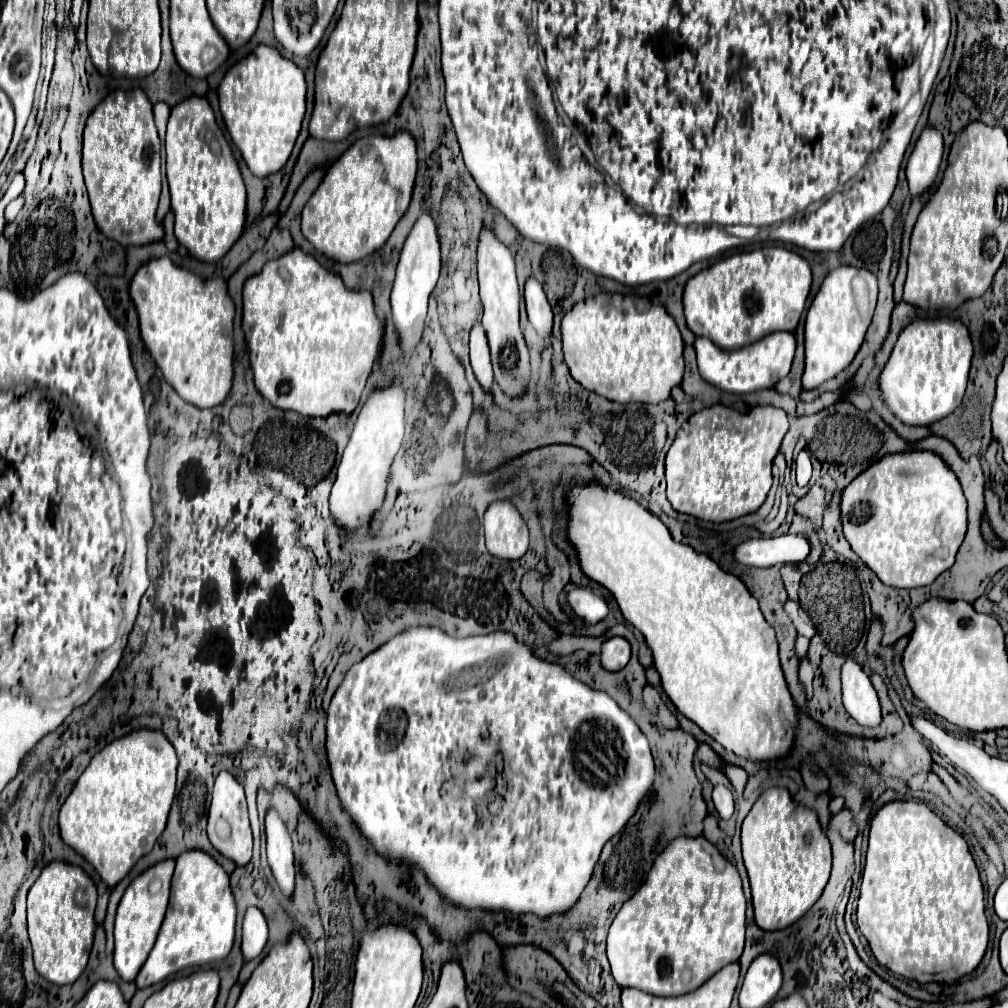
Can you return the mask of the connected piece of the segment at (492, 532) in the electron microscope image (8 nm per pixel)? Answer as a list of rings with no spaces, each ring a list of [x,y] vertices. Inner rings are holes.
[[[496,500],[484,512],[486,548],[492,556],[516,560],[528,550],[528,526],[510,500]]]

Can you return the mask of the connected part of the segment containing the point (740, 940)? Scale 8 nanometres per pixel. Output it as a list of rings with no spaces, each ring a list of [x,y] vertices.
[[[680,836],[654,860],[646,884],[620,908],[608,932],[608,960],[612,976],[622,988],[638,988],[654,996],[680,996],[700,988],[730,962],[738,962],[744,948],[746,898],[738,870],[704,836]]]

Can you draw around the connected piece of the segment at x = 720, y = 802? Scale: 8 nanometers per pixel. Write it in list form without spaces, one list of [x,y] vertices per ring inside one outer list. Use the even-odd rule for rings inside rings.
[[[714,786],[712,800],[714,800],[714,806],[722,820],[728,820],[734,814],[734,798],[726,786]]]

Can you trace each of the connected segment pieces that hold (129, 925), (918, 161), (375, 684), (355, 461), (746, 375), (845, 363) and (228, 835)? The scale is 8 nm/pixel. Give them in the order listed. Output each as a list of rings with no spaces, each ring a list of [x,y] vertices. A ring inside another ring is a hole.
[[[162,860],[142,872],[138,878],[130,882],[126,888],[118,912],[116,912],[116,924],[114,924],[114,938],[116,938],[116,948],[114,948],[114,966],[120,974],[122,980],[134,980],[138,970],[148,958],[148,952],[152,950],[156,942],[156,934],[160,930],[166,906],[168,906],[168,894],[170,894],[170,878],[174,872],[174,860]]]
[[[926,126],[906,164],[908,194],[912,200],[922,196],[934,184],[934,180],[940,172],[942,154],[944,154],[942,134],[934,128]]]
[[[412,626],[412,628],[406,628],[406,630],[402,630],[400,634],[396,634],[392,640],[388,640],[386,644],[382,644],[380,648],[376,648],[374,652],[370,652],[368,656],[364,656],[360,662],[356,662],[356,664],[346,672],[342,684],[338,686],[336,694],[332,696],[330,708],[328,708],[328,718],[326,718],[326,752],[328,752],[328,764],[330,764],[332,780],[334,780],[334,786],[336,786],[336,790],[338,790],[338,798],[340,798],[340,802],[342,802],[342,808],[346,808],[348,816],[354,820],[354,824],[358,826],[360,834],[366,836],[366,842],[374,848],[376,854],[380,854],[382,858],[386,858],[390,864],[402,864],[402,866],[406,866],[406,868],[416,868],[416,870],[424,872],[424,876],[426,876],[428,882],[438,890],[438,894],[440,894],[444,900],[450,900],[452,904],[456,904],[456,906],[464,906],[464,908],[468,908],[468,910],[480,908],[480,910],[506,910],[506,912],[512,912],[512,914],[536,914],[536,916],[540,916],[540,918],[548,918],[548,916],[552,916],[552,914],[568,912],[570,906],[578,902],[582,890],[588,886],[588,882],[590,882],[590,878],[592,878],[594,866],[596,866],[596,862],[598,862],[598,858],[600,858],[600,852],[602,852],[604,844],[606,844],[614,834],[618,834],[618,832],[626,826],[626,822],[636,814],[636,810],[638,810],[642,798],[644,798],[644,796],[648,794],[648,790],[652,788],[652,784],[654,784],[654,774],[656,774],[656,766],[654,766],[654,758],[652,758],[652,752],[650,752],[648,738],[646,738],[644,732],[636,726],[636,722],[630,718],[630,714],[624,712],[624,710],[616,704],[616,700],[614,700],[612,696],[608,696],[606,692],[594,690],[592,686],[588,686],[588,684],[576,680],[564,666],[554,664],[554,662],[548,662],[548,660],[544,660],[544,658],[538,658],[538,656],[534,654],[532,646],[528,646],[526,642],[520,642],[512,632],[506,632],[506,630],[496,630],[496,632],[490,632],[490,634],[484,634],[484,636],[454,638],[454,636],[448,636],[446,632],[442,632],[442,628],[434,628],[434,626]],[[486,732],[488,732],[490,736],[500,738],[500,744],[502,744],[504,752],[506,752],[506,760],[508,760],[508,770],[506,770],[508,794],[506,794],[506,800],[500,802],[500,806],[486,804],[482,824],[474,824],[474,806],[472,806],[472,802],[466,802],[466,798],[464,798],[464,806],[450,808],[450,804],[442,798],[442,792],[440,792],[440,788],[442,788],[442,754],[448,754],[450,750],[458,748],[460,744],[468,746],[468,736],[482,736],[482,734],[486,734]],[[606,744],[612,744],[612,758],[610,758],[608,752],[606,752]]]
[[[394,378],[390,386],[374,388],[370,392],[356,418],[350,442],[342,454],[338,476],[330,494],[332,516],[336,524],[346,530],[358,528],[370,514],[380,508],[384,500],[388,470],[404,436],[404,400],[406,392],[402,388],[402,380]]]
[[[774,332],[746,348],[722,350],[722,348],[714,346],[714,342],[708,338],[696,338],[694,348],[696,348],[696,356],[698,356],[700,376],[706,382],[710,382],[712,386],[716,386],[724,392],[748,394],[748,392],[756,392],[756,390],[764,390],[764,388],[774,388],[776,382],[790,372],[796,340],[790,332]]]
[[[840,266],[824,278],[806,314],[806,370],[802,376],[804,390],[818,388],[850,366],[870,326],[876,308],[876,296],[876,276],[864,268]]]
[[[222,770],[216,776],[214,788],[212,788],[212,802],[210,802],[210,808],[208,808],[208,838],[210,838],[212,846],[220,854],[224,854],[226,858],[234,860],[236,866],[244,866],[244,864],[250,862],[250,856],[252,856],[252,830],[250,830],[250,822],[248,822],[244,788],[226,770]]]

